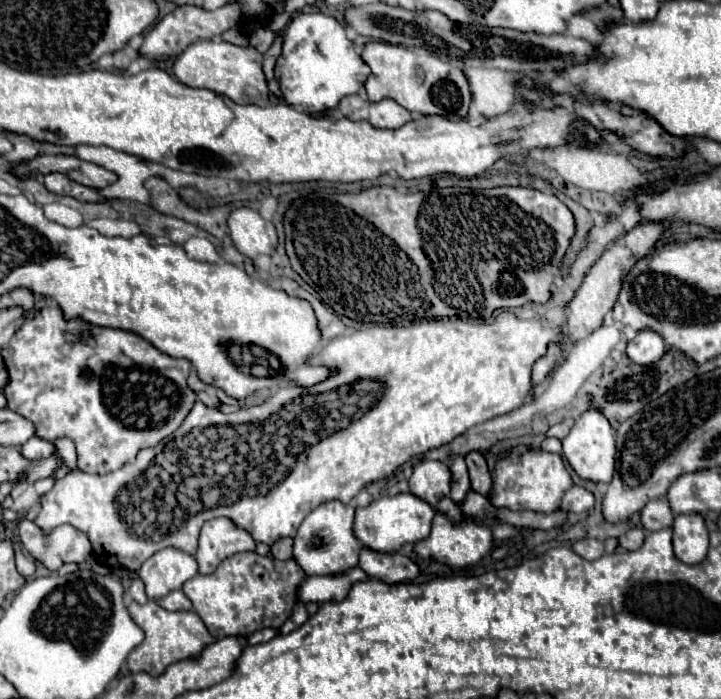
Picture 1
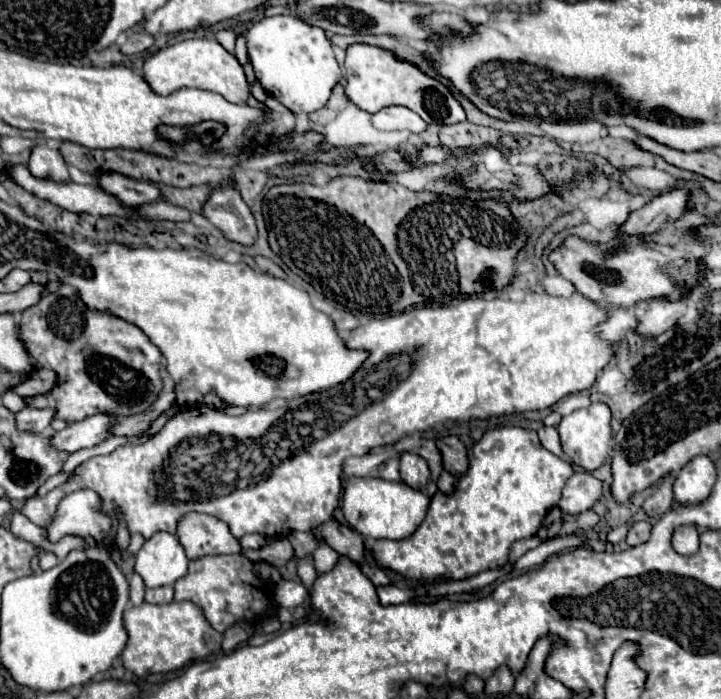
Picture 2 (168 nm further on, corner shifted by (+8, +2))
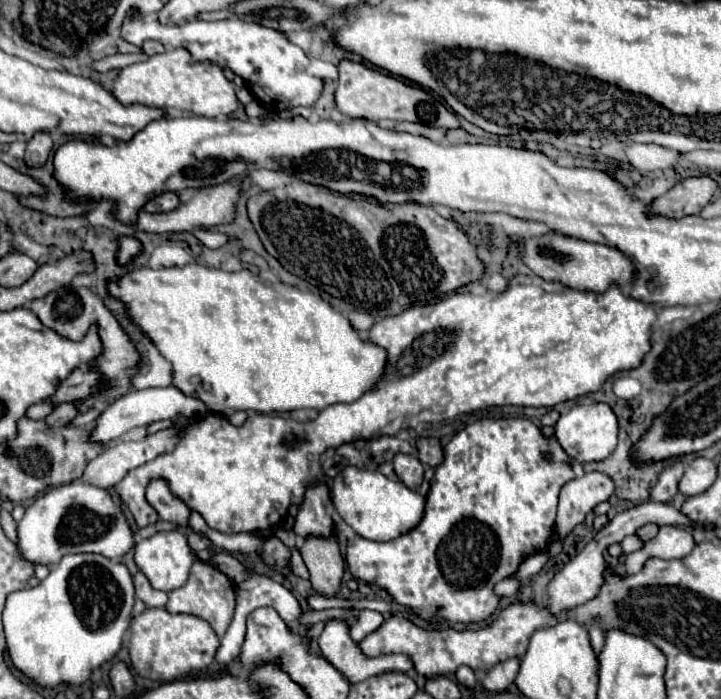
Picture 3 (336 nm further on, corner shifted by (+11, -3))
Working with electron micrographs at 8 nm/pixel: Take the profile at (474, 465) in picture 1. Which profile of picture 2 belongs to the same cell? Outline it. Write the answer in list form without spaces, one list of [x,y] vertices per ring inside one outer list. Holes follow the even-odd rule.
[[[447,436],[437,442],[441,456],[443,456],[443,466],[447,472],[453,476],[463,476],[469,468],[469,458],[467,458],[467,446],[457,438],[457,436]]]

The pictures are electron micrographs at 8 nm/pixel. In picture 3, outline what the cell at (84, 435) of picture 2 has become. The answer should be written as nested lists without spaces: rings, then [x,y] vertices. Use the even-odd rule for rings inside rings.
[[[164,387],[164,389],[142,389],[142,391],[130,391],[124,397],[116,399],[96,421],[92,431],[92,441],[108,443],[120,439],[126,431],[134,427],[148,427],[150,423],[162,421],[162,419],[176,419],[176,417],[202,417],[206,415],[206,405],[190,395],[184,395],[178,387]]]

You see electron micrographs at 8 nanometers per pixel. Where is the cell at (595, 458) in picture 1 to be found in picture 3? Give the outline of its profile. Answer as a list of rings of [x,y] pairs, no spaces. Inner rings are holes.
[[[608,403],[574,405],[568,413],[560,415],[554,429],[564,451],[578,463],[602,461],[616,449],[616,443],[618,443],[618,419]]]

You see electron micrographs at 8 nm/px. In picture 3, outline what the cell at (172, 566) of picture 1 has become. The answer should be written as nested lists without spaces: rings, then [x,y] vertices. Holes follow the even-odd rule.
[[[160,531],[148,539],[142,539],[136,543],[136,565],[138,569],[148,577],[150,585],[154,589],[160,589],[160,591],[174,591],[178,587],[182,587],[188,579],[188,573],[190,573],[190,567],[192,563],[198,559],[194,549],[188,545],[188,539],[182,531]]]

